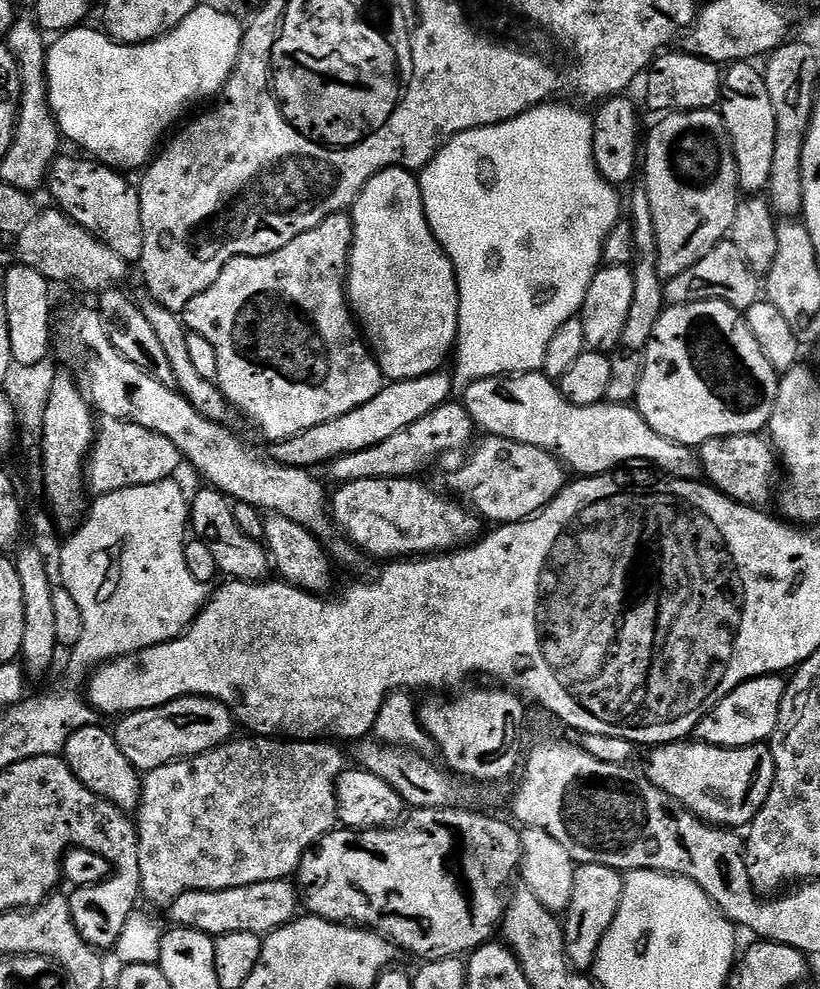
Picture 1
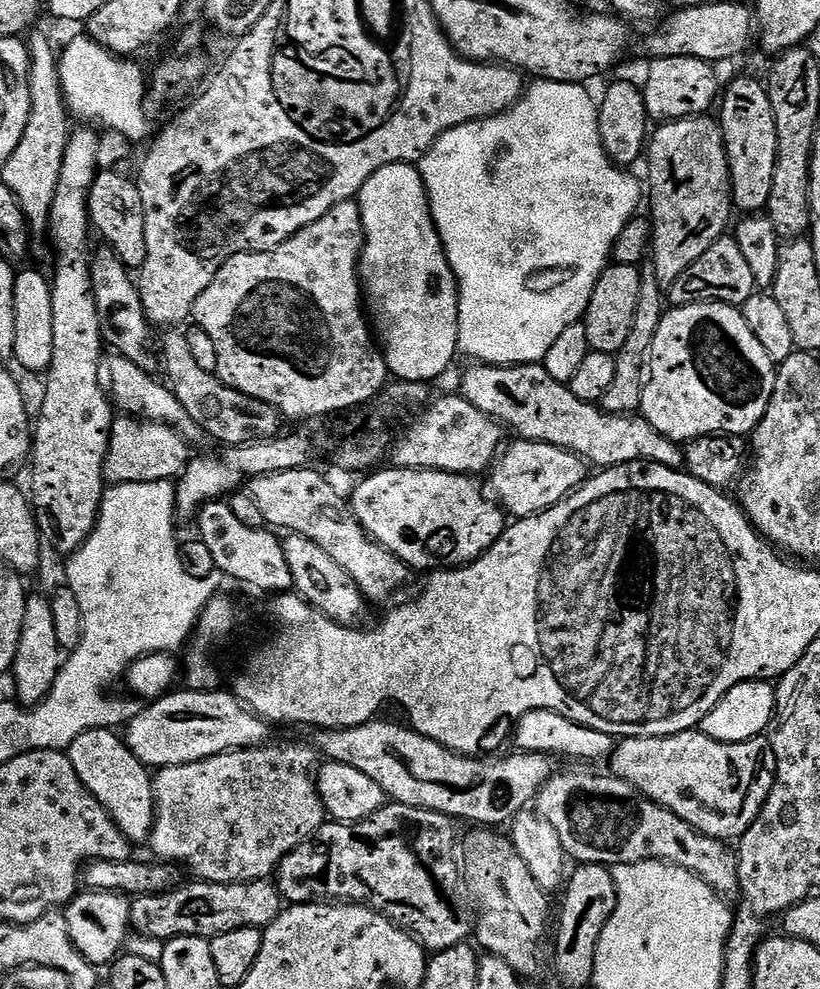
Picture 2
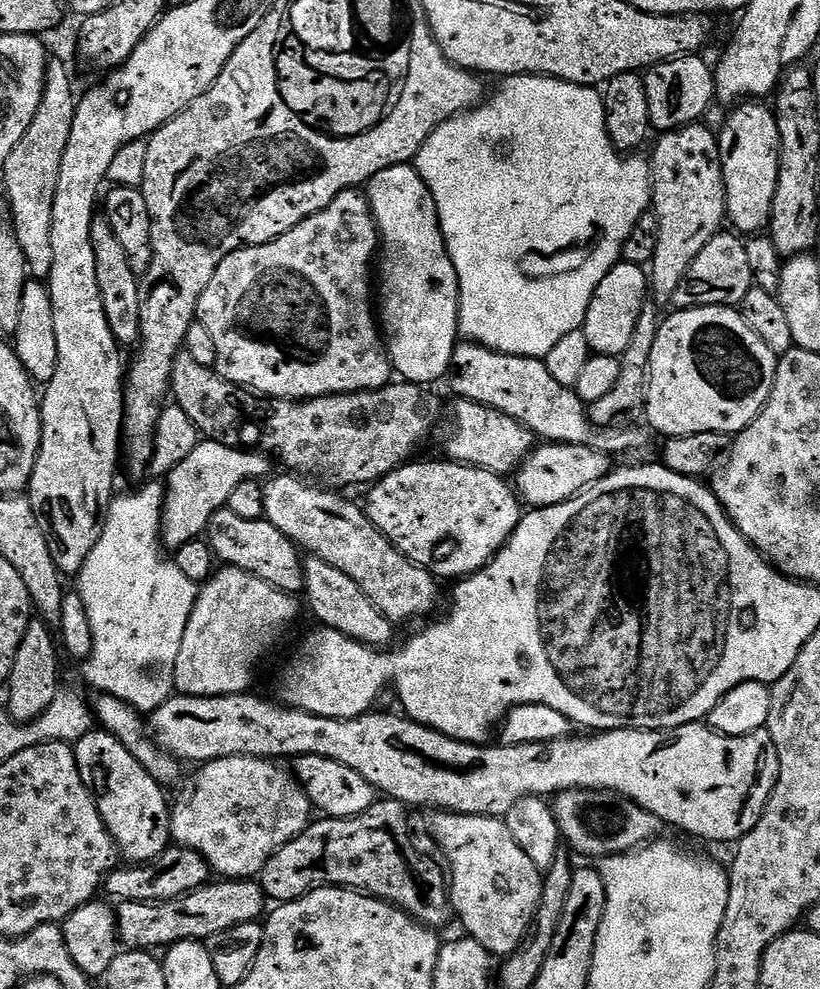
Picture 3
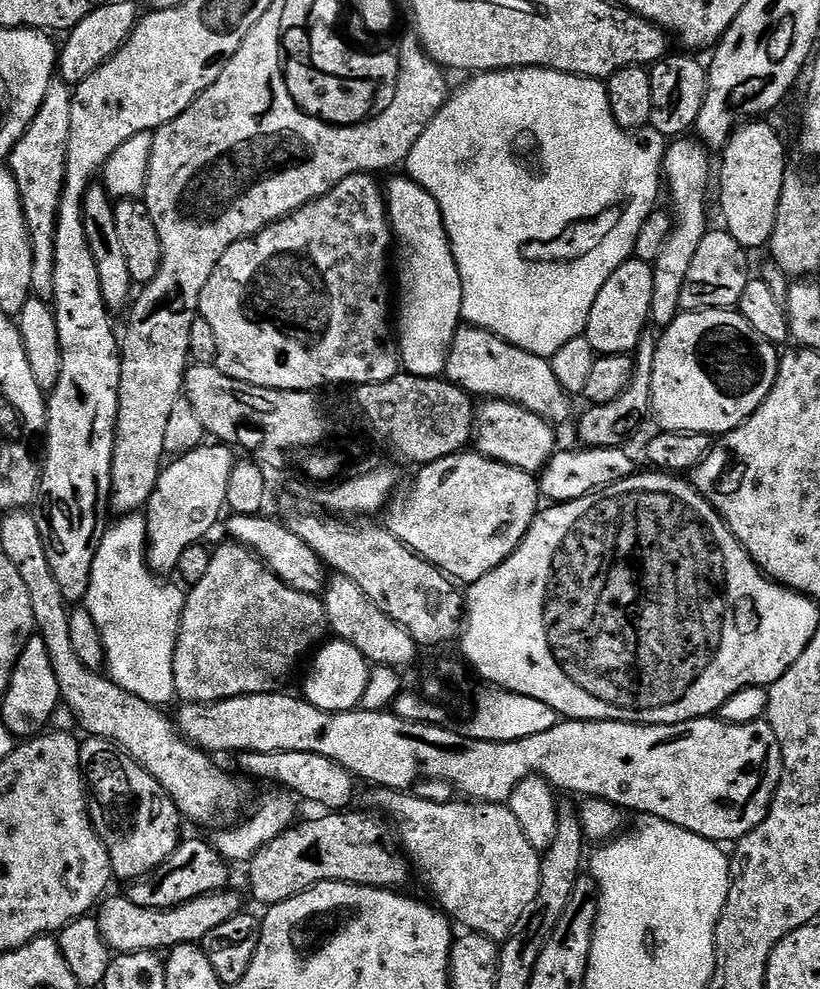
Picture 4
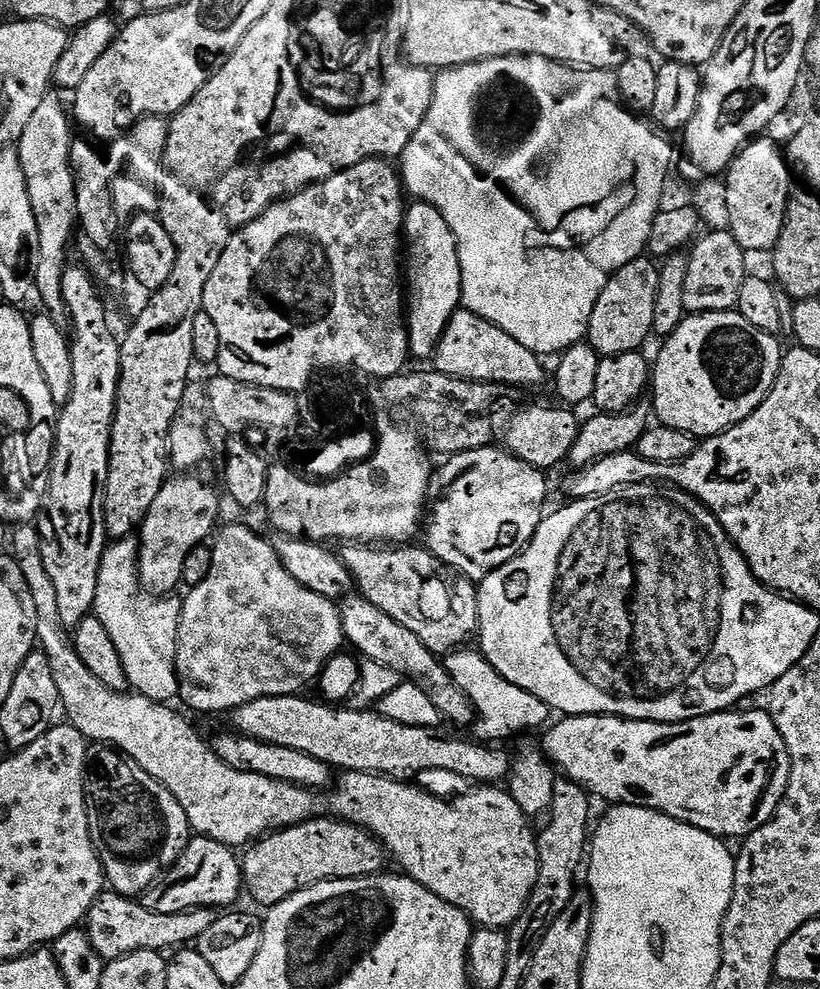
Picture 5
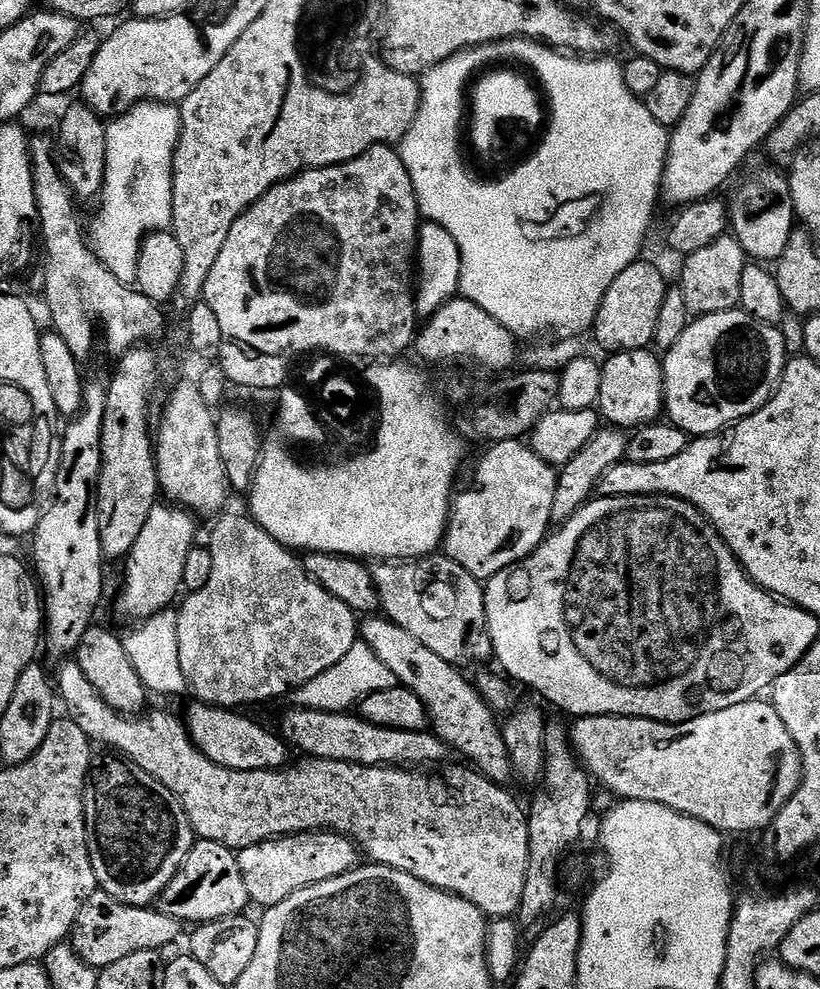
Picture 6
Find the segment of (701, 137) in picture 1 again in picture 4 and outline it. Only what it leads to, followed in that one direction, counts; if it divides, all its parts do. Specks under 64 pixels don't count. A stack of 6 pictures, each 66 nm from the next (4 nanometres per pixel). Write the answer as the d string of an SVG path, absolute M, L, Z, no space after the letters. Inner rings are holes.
M696 138L673 139L664 150L662 176L666 181L666 196L672 199L670 215L674 231L662 246L662 254L658 254L656 263L652 265L654 299L650 302L651 323L660 330L671 326L674 318L680 315L682 285L686 283L690 261L694 259L702 238L710 231L710 224L708 224L708 155L710 155L709 149Z

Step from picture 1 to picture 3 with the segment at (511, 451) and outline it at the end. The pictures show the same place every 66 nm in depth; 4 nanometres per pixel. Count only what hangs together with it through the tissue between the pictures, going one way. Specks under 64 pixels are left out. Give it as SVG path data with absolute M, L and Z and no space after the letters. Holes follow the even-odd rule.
M544 442L533 447L532 453L520 465L514 476L514 487L529 509L558 506L606 478L608 473L613 471L612 460L609 453L600 452L592 444Z

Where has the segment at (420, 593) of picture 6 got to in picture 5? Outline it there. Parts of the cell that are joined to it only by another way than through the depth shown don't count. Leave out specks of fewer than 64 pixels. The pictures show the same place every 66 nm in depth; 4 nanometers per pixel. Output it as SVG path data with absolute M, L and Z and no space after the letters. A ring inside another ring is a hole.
M352 542L345 547L348 549L342 552L342 559L350 570L359 595L374 606L386 610L386 614L390 614L394 622L402 622L402 626L406 626L406 630L411 630L416 637L422 638L422 642L432 652L455 652L456 649L465 647L471 641L468 639L471 636L473 639L480 627L477 585L461 572L446 566L446 562L439 560L427 547L412 547L416 546L373 546L368 542Z

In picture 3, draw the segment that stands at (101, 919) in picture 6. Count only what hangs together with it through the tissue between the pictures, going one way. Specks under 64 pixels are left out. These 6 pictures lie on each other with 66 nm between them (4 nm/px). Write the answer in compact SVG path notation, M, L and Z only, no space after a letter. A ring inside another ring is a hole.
M224 878L216 883L220 884L209 882L190 894L179 896L177 900L161 900L146 904L133 900L123 901L115 909L116 931L119 939L123 943L125 940L128 943L125 945L132 950L157 950L156 948L164 950L180 940L206 942L214 934L222 930L230 930L230 926L250 924L259 921L265 915L264 889L255 879Z

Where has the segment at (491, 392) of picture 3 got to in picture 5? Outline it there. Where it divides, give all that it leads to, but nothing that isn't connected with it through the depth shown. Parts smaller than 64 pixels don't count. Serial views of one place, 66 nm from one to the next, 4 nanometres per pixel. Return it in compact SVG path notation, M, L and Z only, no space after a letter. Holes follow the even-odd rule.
M461 307L450 318L446 330L436 347L435 371L459 380L473 380L483 384L502 384L512 388L536 388L544 380L541 357L535 356L518 338L510 338L506 330L486 322L478 314Z

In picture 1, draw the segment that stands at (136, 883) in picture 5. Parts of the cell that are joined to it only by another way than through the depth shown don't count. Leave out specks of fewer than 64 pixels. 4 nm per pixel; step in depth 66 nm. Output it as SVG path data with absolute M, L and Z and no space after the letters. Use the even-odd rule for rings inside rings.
M90 722L82 730L70 734L66 742L62 758L68 763L69 770L83 782L95 795L109 800L129 814L135 813L140 806L142 791L142 776L136 771L133 764L126 759L126 754L118 750L118 742L111 731L104 728L95 728Z

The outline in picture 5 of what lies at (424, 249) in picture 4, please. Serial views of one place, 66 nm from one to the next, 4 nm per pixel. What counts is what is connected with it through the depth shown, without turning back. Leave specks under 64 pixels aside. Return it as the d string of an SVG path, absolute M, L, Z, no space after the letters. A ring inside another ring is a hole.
M412 202L404 213L404 235L406 241L406 319L408 322L408 350L413 357L431 361L436 347L450 322L450 318L462 304L462 266L458 258L458 242L446 226L446 218L438 214L434 206L423 202Z

